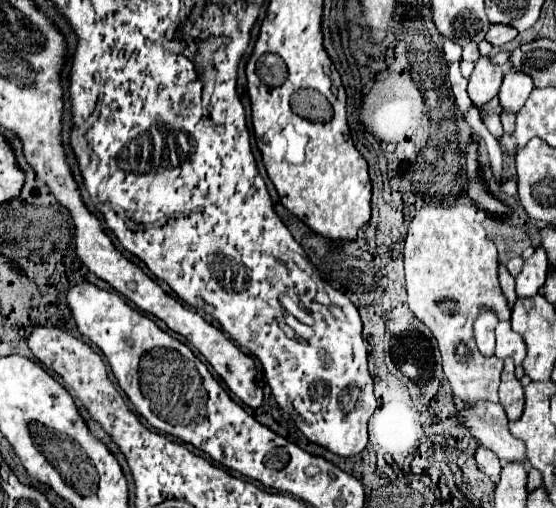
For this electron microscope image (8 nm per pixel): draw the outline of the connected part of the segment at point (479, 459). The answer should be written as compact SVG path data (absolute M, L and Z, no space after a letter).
M478 447L476 453L474 453L474 459L478 463L478 469L482 473L486 473L492 481L496 481L500 477L500 461L492 451L488 451L484 447Z

